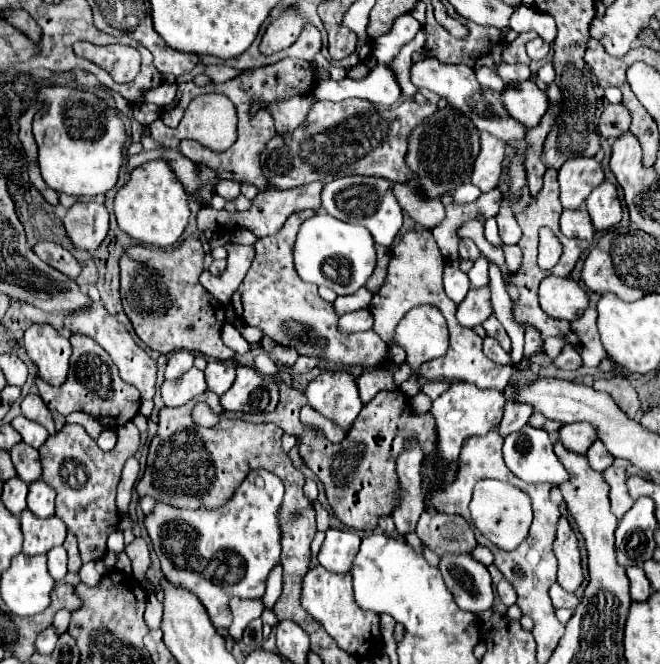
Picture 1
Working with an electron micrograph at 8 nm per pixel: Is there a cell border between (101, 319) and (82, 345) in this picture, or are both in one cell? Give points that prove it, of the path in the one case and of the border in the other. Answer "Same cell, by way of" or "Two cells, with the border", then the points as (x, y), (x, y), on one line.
Two cells, with the border (69, 333), (84, 334), (96, 340), (97, 344), (100, 344), (107, 351), (107, 354), (117, 365), (119, 376), (138, 390), (140, 399)

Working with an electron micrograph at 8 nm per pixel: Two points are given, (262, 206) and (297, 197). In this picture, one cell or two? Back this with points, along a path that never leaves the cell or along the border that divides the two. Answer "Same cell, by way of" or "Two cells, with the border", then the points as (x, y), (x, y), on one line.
Same cell, by way of (279, 200)

